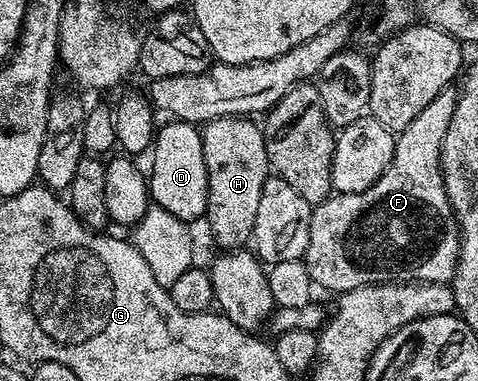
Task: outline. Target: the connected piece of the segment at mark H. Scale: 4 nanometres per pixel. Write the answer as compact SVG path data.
M222 116L202 125L203 153L207 171L205 223L223 250L239 250L255 235L257 205L269 175L263 129L246 116Z

